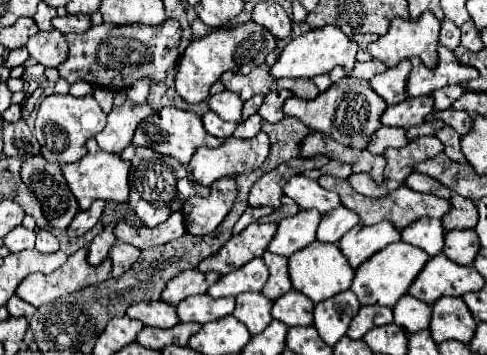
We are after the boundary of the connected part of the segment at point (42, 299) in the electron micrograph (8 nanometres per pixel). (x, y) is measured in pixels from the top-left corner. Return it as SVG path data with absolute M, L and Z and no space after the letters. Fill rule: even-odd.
M87 248L77 250L69 256L69 260L55 270L53 274L29 274L19 286L17 296L31 306L49 304L63 294L77 292L91 284L99 284L107 280L111 274L111 260L103 260L99 266L91 266L87 262Z

